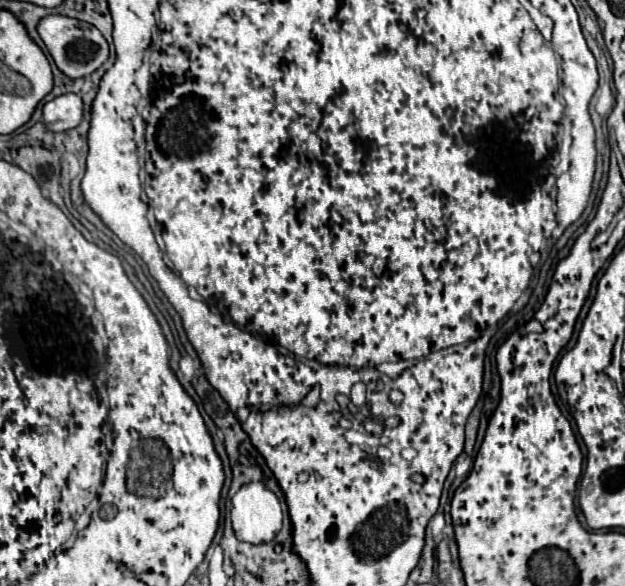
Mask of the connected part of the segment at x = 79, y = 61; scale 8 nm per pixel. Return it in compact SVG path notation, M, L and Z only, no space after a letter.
M47 16L41 20L41 26L37 24L37 32L41 36L41 40L45 42L47 50L51 52L57 68L69 76L69 78L83 78L83 76L91 76L97 68L103 66L103 62L109 58L109 44L103 38L103 34L81 20L69 18L69 16Z

